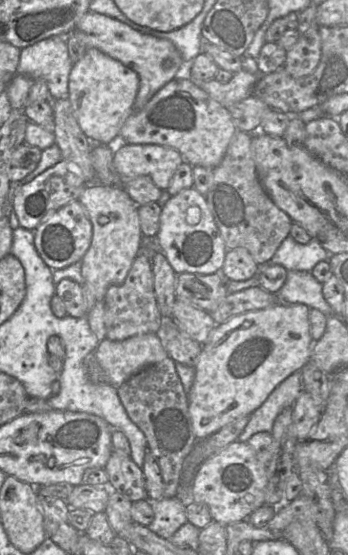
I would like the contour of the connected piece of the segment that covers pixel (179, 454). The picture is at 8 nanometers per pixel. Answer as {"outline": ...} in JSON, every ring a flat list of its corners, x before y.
{"outline":[[168,356,141,369,119,386,117,391,129,418,144,433,148,450,159,466,163,498,175,497,181,484,184,460,197,442,188,410,188,394,176,373,175,361]]}

